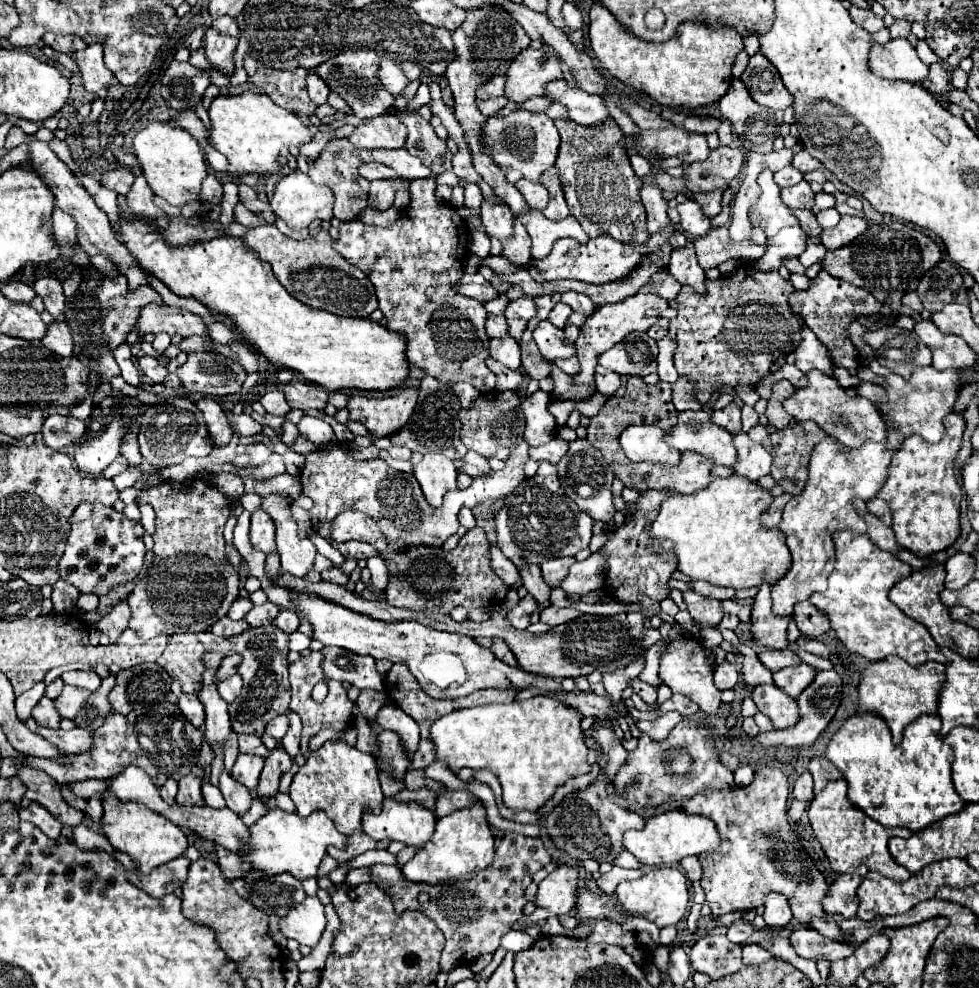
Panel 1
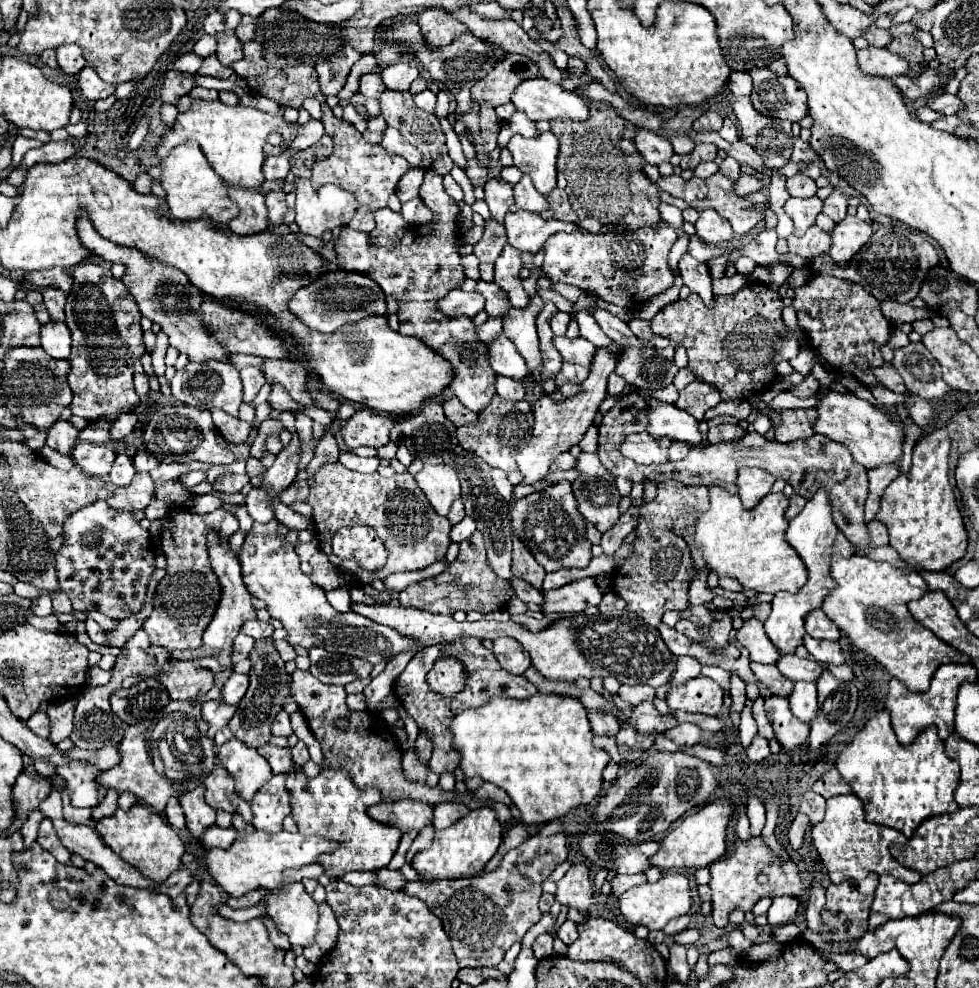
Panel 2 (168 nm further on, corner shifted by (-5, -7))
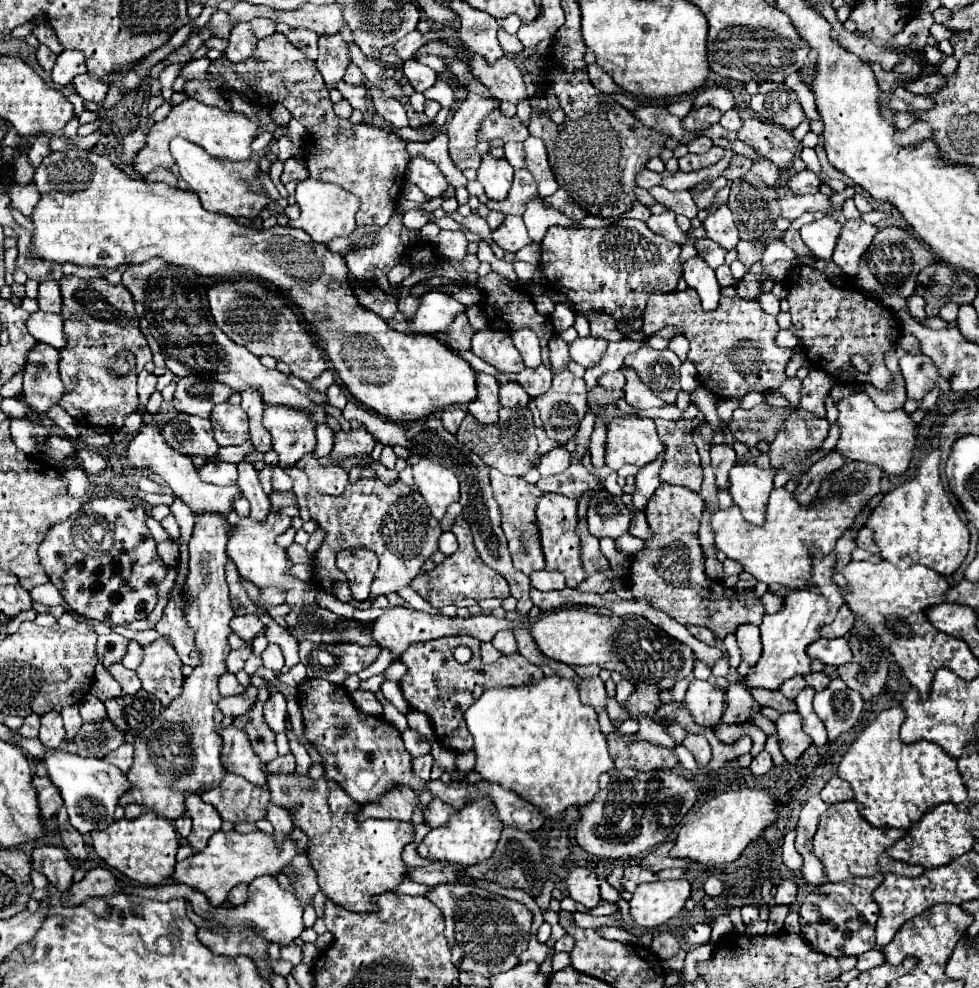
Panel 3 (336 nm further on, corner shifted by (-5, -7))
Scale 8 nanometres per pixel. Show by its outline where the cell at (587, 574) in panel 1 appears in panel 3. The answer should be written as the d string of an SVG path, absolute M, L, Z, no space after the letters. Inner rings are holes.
M658 455L652 463L644 465L636 475L636 483L634 483L634 493L632 493L632 505L636 509L646 509L646 503L648 499L654 495L654 491L658 489L660 485L660 467L664 463L664 455Z

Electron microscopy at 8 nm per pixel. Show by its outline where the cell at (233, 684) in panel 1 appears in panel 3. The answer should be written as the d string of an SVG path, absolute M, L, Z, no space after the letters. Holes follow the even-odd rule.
M224 673L224 675L220 675L220 679L218 679L218 687L220 687L222 697L240 695L240 693L244 691L244 687L238 683L236 675L232 675L232 673Z

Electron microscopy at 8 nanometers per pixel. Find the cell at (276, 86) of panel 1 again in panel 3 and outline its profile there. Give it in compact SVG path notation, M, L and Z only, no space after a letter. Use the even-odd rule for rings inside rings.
M282 33L260 39L258 47L244 63L232 63L223 54L210 63L208 79L186 81L182 91L204 105L214 105L223 111L231 110L226 91L240 93L250 103L260 107L282 103L292 117L306 127L304 151L306 165L310 165L310 177L340 185L360 199L356 225L384 227L394 215L400 187L406 181L406 167L410 163L404 141L386 129L364 123L354 125L348 119L340 119L332 109L328 87L324 85L318 69L308 65L304 53L296 49Z

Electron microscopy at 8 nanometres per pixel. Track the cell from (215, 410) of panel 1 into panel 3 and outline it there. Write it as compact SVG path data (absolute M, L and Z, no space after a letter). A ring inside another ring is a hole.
M220 403L212 409L210 415L214 439L220 447L242 445L248 439L248 417L242 407L230 403Z

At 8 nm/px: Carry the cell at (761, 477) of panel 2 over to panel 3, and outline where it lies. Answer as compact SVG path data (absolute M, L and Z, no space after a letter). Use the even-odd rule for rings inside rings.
M734 465L730 469L730 495L740 507L746 521L764 525L768 495L772 491L774 471L758 469L756 465Z

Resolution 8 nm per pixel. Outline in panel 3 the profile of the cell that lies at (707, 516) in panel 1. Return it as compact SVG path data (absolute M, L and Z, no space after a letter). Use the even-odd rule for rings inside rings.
M846 459L846 465L842 465L840 469L830 473L830 477L822 479L822 483L820 483L820 487L822 487L822 501L816 497L810 505L800 505L796 501L794 493L790 493L786 487L772 489L768 511L766 511L766 523L762 527L748 523L740 515L740 509L736 505L732 505L726 511L716 511L714 517L712 517L712 529L714 529L714 535L716 535L716 547L720 551L724 551L726 557L730 557L734 561L740 561L744 571L754 575L758 581L764 581L768 585L780 583L780 585L790 587L790 589L804 589L804 587L808 587L810 577L812 577L812 563L808 563L808 561L812 561L812 549L820 549L824 553L832 553L838 537L842 537L844 531L852 527L852 523L854 523L856 515L862 511L862 507L874 495L880 493L880 479L882 477L884 477L884 471L878 465Z

